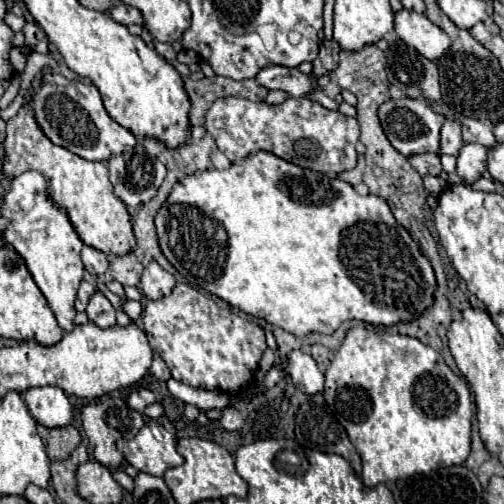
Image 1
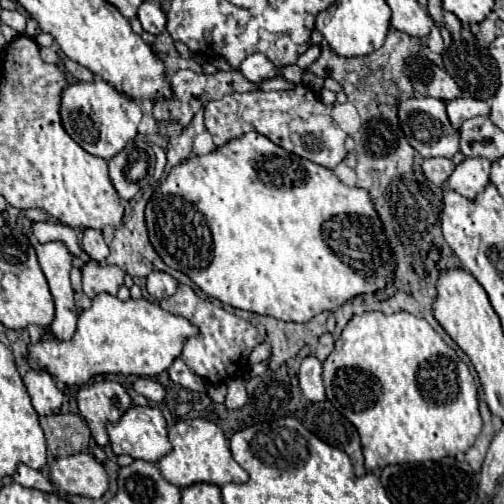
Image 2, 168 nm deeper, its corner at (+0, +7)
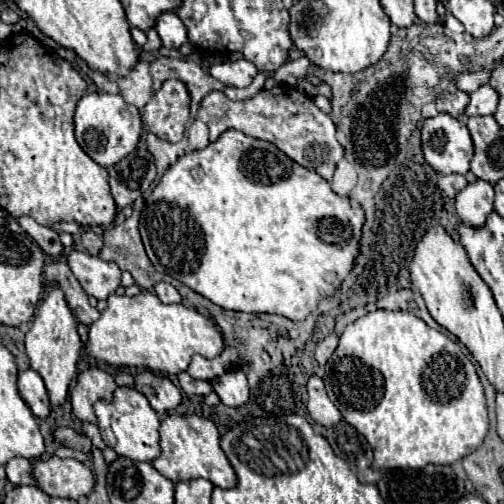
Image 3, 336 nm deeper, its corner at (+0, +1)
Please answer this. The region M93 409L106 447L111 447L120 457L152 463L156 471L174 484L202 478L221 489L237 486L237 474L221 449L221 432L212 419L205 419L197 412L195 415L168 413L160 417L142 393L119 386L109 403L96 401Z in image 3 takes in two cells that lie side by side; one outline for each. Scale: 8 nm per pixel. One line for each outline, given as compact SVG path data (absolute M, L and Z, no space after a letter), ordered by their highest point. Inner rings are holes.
M117 386L109 403L96 401L93 409L106 447L111 447L120 457L127 457L134 461L152 463L159 457L159 428L162 417L154 411L142 393L136 389Z
M197 412L195 415L191 413L187 415L168 413L162 417L159 428L160 454L152 461L153 467L174 484L202 478L211 481L214 487L233 489L237 486L237 474L221 449L219 428L212 419L205 419Z

